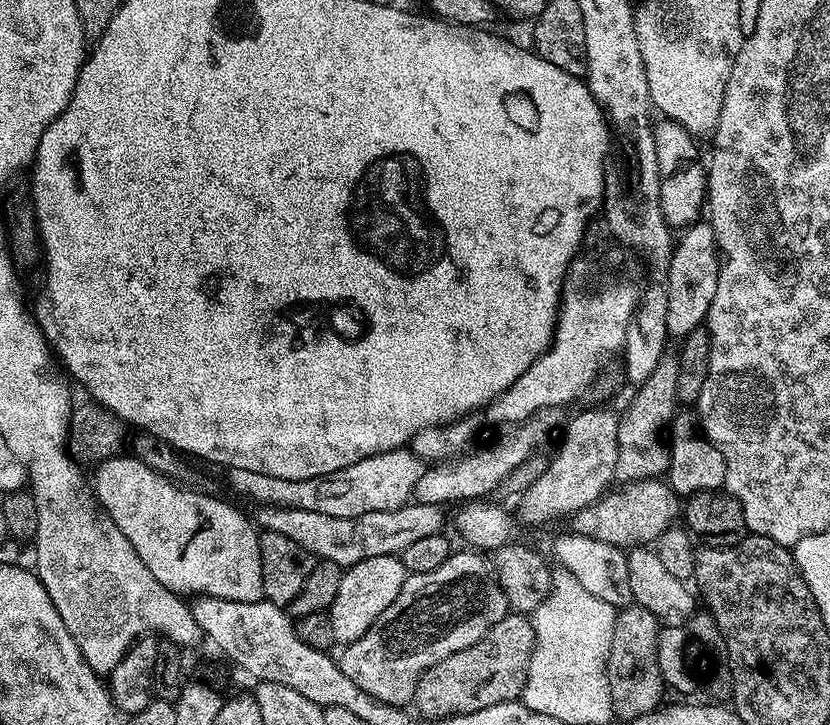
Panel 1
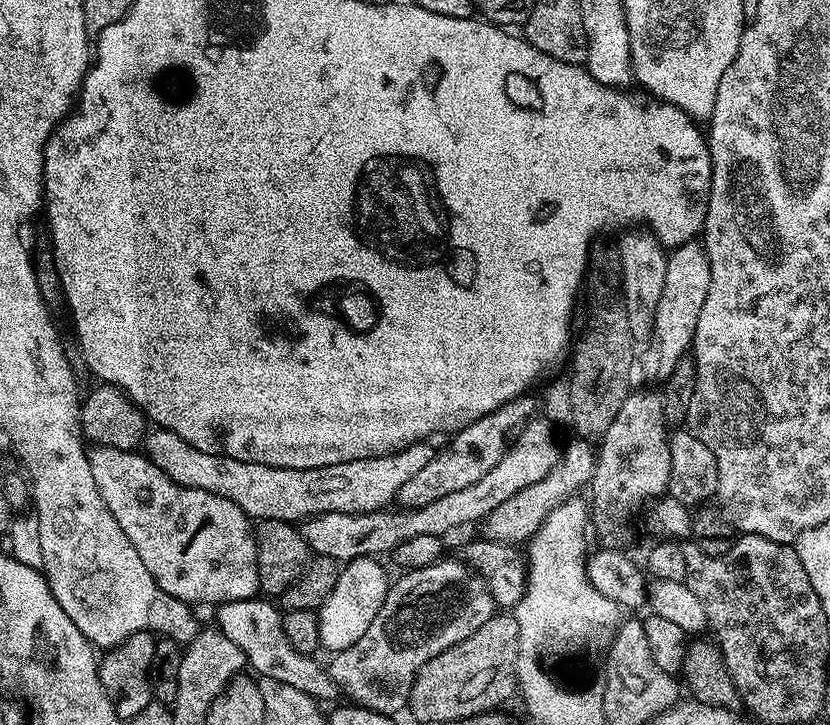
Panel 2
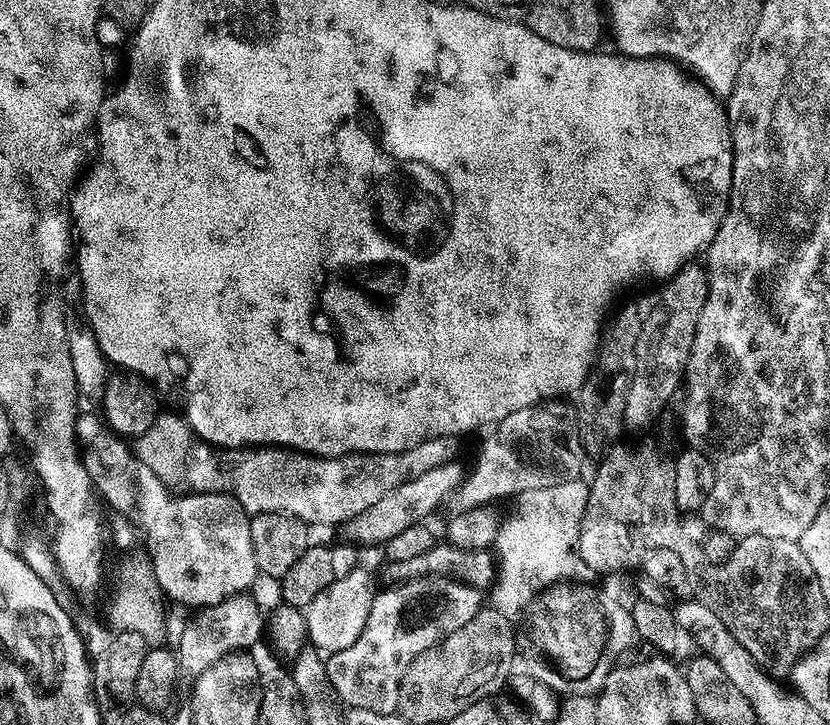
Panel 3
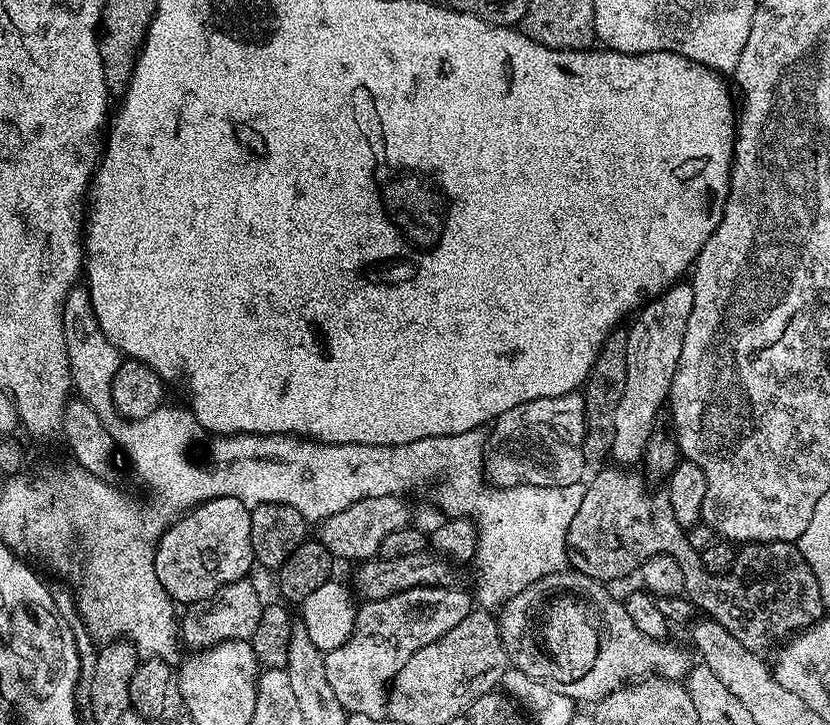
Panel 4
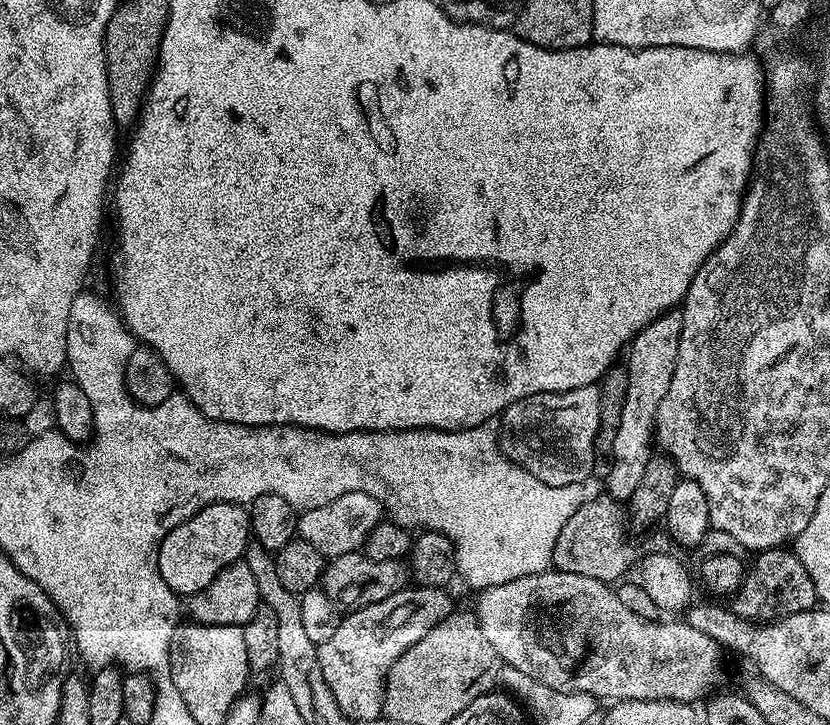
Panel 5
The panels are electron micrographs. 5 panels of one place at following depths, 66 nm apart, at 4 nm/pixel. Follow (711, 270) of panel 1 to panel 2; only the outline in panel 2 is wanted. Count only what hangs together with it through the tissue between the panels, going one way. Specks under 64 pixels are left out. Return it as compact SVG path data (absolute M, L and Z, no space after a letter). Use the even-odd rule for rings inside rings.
M693 242L671 249L662 298L658 298L658 310L654 314L652 337L643 345L644 357L641 355L638 360L639 371L644 371L646 379L665 382L679 360L689 355L706 294L710 294L710 262L703 243Z

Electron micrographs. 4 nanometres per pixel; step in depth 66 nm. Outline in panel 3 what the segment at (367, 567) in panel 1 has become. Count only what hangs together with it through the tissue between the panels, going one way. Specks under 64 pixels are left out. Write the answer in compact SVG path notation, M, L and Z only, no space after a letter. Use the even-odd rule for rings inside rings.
M352 568L345 576L344 573L337 575L336 581L326 586L326 590L322 590L322 594L303 609L308 630L307 643L321 654L346 650L346 646L351 646L362 632L370 614L372 597L377 591L377 585L372 585L371 574L364 568Z

